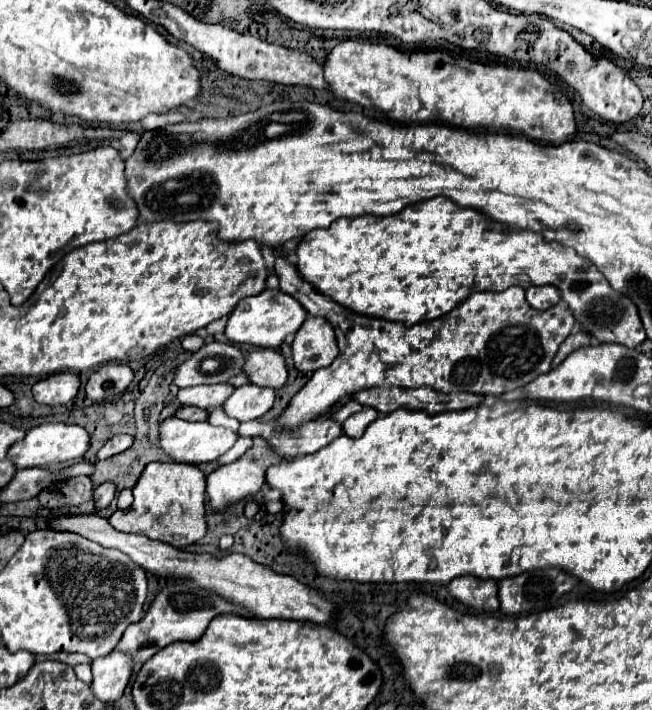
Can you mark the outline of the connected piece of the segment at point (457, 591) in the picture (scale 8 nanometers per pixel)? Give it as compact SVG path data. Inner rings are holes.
M461 576L449 582L449 592L459 602L473 606L477 610L485 610L485 612L499 610L495 580L477 580L477 576Z

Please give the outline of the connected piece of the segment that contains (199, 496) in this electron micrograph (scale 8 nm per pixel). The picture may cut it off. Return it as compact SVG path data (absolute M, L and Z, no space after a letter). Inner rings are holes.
M151 462L141 480L133 488L133 508L117 510L109 522L113 528L131 534L143 534L151 540L185 548L205 536L205 474L191 464L177 462Z

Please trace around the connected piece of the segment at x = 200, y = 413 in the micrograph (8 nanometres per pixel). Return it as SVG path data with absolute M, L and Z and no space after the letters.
M181 406L173 416L187 422L201 422L201 420L207 420L207 414L209 414L207 410L201 410L197 406Z

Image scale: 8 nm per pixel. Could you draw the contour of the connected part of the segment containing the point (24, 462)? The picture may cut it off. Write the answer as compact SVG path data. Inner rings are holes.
M41 424L41 426L31 428L27 432L25 440L21 440L21 442L17 442L9 448L9 458L15 462L17 468L33 468L35 464L47 466L47 464L53 464L53 462L69 462L69 460L75 460L75 458L83 458L87 448L89 448L89 434L83 426L77 426L77 424Z

